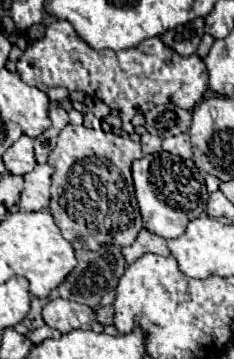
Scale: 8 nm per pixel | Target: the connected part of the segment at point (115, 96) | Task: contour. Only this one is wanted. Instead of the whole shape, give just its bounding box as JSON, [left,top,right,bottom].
[16,18,208,122]

